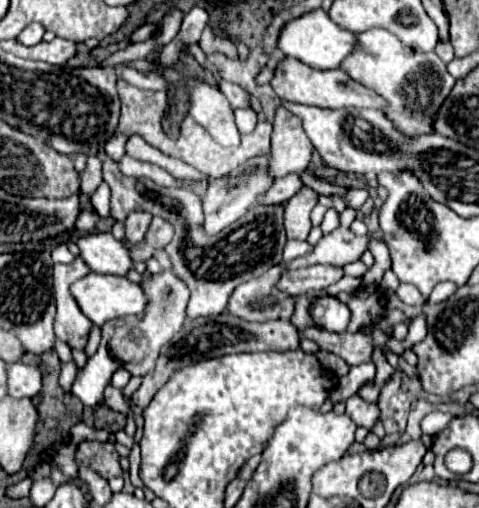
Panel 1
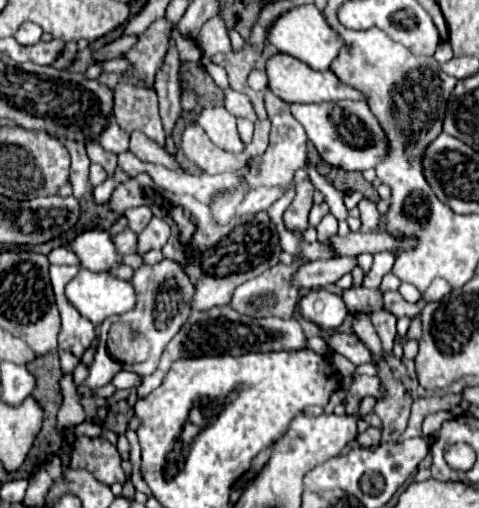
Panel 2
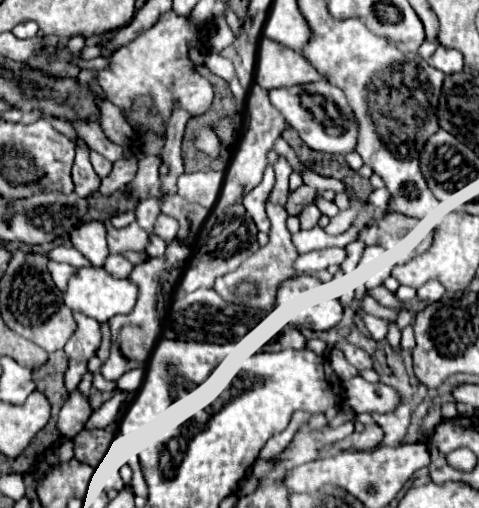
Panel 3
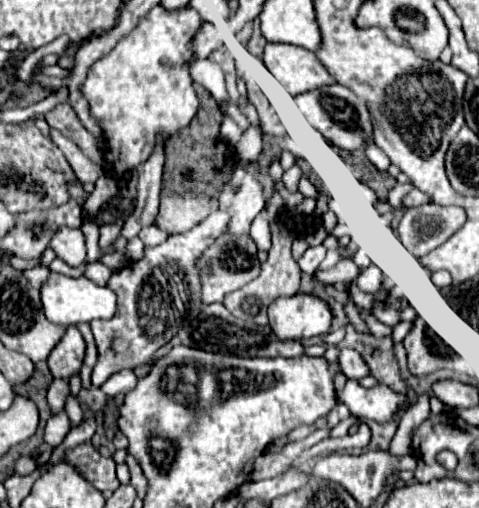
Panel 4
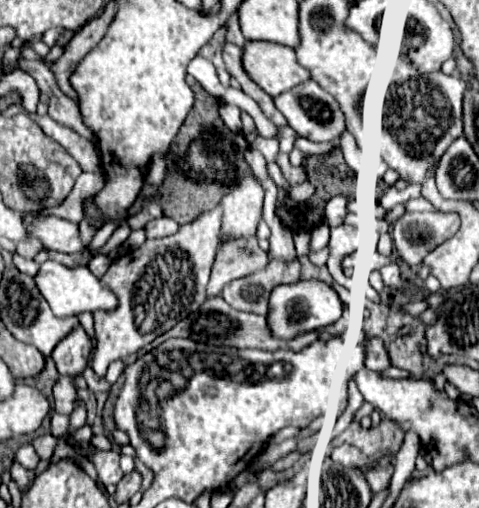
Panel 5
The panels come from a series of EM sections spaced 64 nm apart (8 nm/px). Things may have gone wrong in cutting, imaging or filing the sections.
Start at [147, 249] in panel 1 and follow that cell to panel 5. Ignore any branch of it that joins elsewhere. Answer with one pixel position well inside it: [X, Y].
[165, 226]

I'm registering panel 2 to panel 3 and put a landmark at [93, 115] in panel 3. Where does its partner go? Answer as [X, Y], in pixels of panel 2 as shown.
[89, 119]

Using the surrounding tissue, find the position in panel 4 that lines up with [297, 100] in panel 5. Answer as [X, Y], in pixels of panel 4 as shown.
[312, 96]

